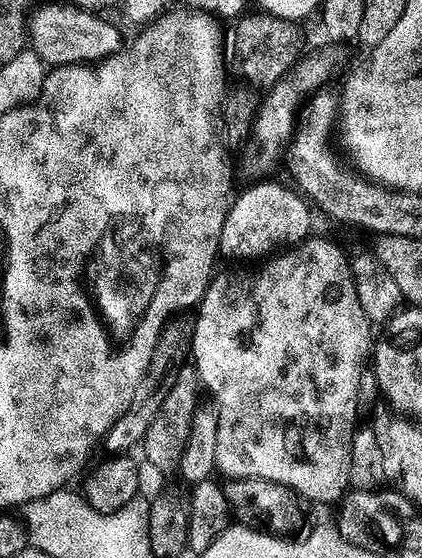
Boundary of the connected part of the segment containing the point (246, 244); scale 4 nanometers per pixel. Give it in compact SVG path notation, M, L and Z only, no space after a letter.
M260 181L241 193L239 190L233 196L226 223L222 223L220 257L233 257L240 261L236 263L252 263L257 259L267 259L277 251L295 247L313 232L312 213L313 206L295 188L287 189L276 181Z

